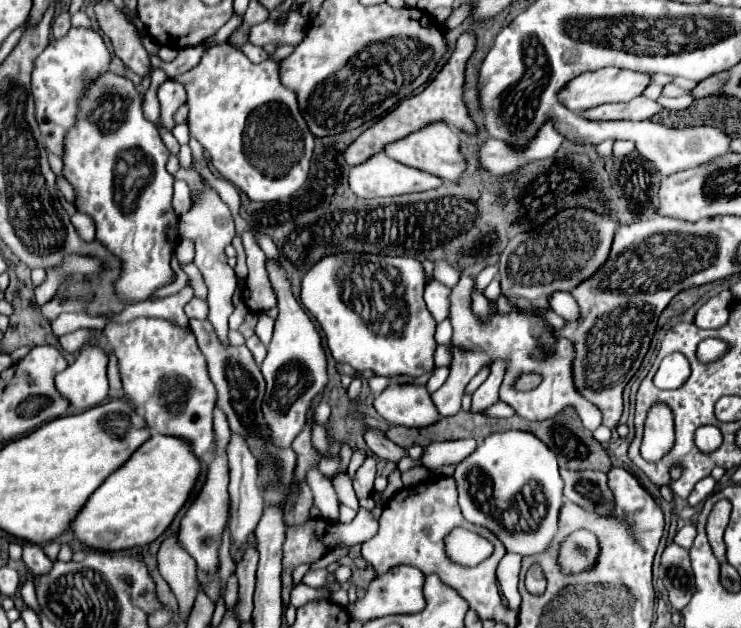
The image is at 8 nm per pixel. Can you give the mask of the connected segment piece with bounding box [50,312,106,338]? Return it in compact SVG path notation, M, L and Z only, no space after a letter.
M74 312L74 314L60 314L56 320L52 320L52 332L54 336L64 336L70 332L76 332L80 328L98 328L102 330L106 326L106 322L102 322L102 318L94 318L88 316L86 312Z

